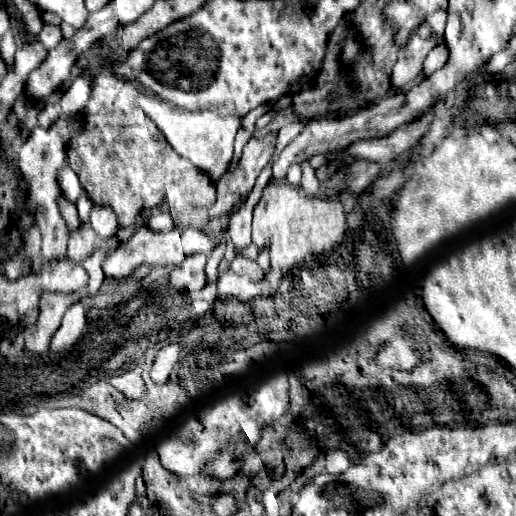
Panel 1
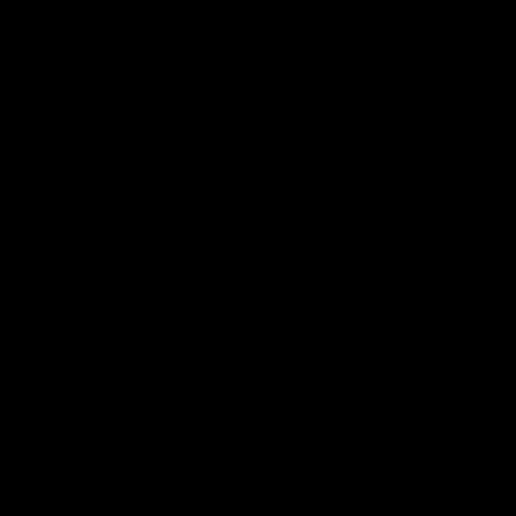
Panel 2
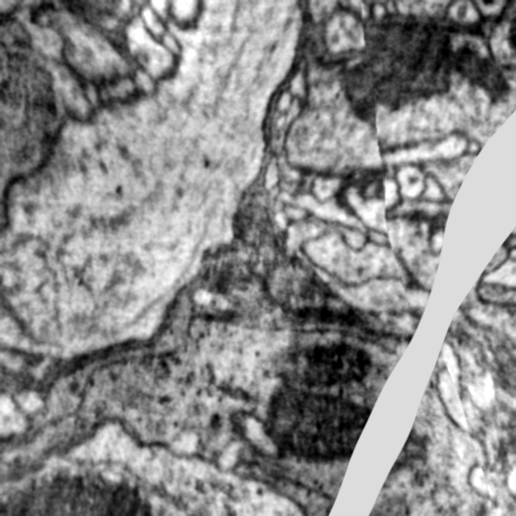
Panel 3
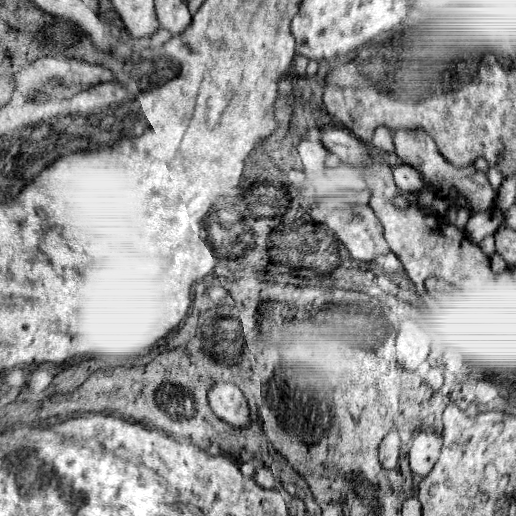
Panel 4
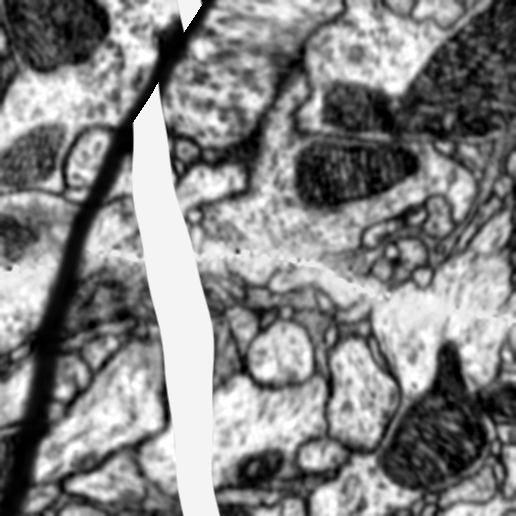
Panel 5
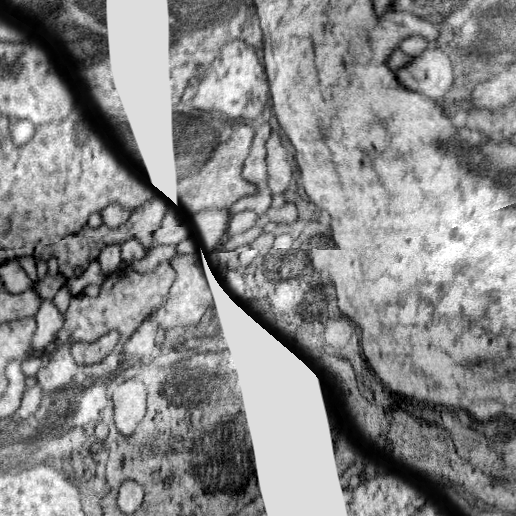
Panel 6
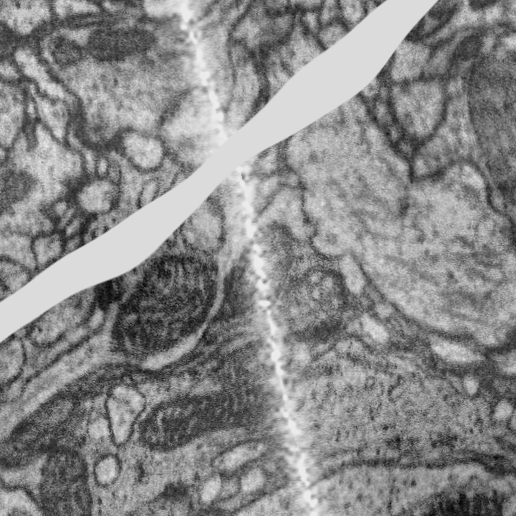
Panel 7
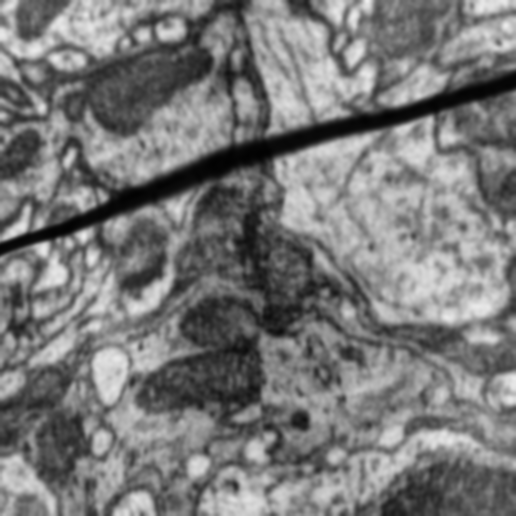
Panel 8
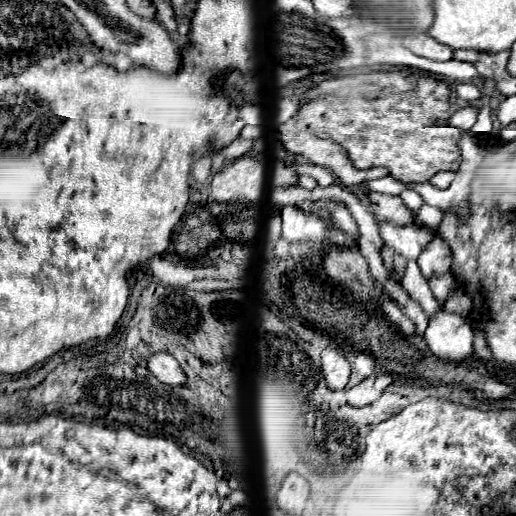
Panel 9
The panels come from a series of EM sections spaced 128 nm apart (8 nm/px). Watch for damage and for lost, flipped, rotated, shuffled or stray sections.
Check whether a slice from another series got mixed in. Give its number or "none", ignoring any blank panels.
5

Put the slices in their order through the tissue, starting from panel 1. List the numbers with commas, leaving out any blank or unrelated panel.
1, 9, 4, 6, 3, 8, 7

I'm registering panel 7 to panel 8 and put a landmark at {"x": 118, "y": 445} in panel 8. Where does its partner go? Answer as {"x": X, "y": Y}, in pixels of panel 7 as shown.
{"x": 138, "y": 474}

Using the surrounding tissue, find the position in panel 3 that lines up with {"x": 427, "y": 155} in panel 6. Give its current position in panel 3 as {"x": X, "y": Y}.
{"x": 154, "y": 126}

